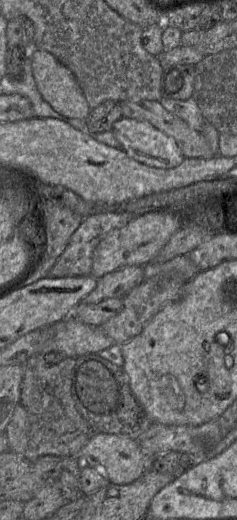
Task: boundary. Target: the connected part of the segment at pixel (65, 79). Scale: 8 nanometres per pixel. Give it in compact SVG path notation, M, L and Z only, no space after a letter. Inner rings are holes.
M40 48L31 49L31 63L37 88L44 100L63 116L86 120L90 108L72 71Z

